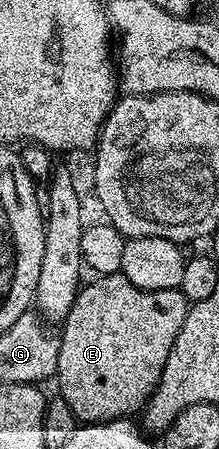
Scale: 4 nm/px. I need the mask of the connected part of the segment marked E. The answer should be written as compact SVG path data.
M121 273L93 279L93 283L85 282L81 286L70 313L64 318L64 332L58 335L60 348L55 374L55 378L60 379L58 395L74 409L81 424L132 417L136 410L137 414L147 404L160 383L166 357L170 357L170 349L182 329L182 321L186 321L190 306L188 298L179 289L147 291L131 284Z

